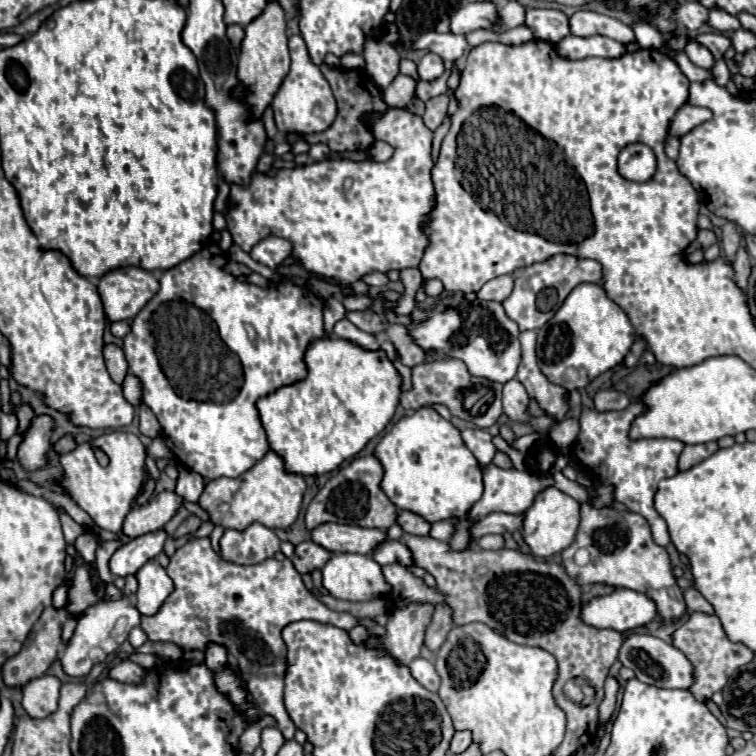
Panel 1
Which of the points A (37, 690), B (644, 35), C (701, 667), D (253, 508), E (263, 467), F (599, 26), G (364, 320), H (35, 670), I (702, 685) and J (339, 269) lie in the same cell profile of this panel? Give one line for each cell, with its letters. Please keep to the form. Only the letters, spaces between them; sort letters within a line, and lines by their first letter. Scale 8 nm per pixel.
A
B
C I
D E
F
G
H
J

